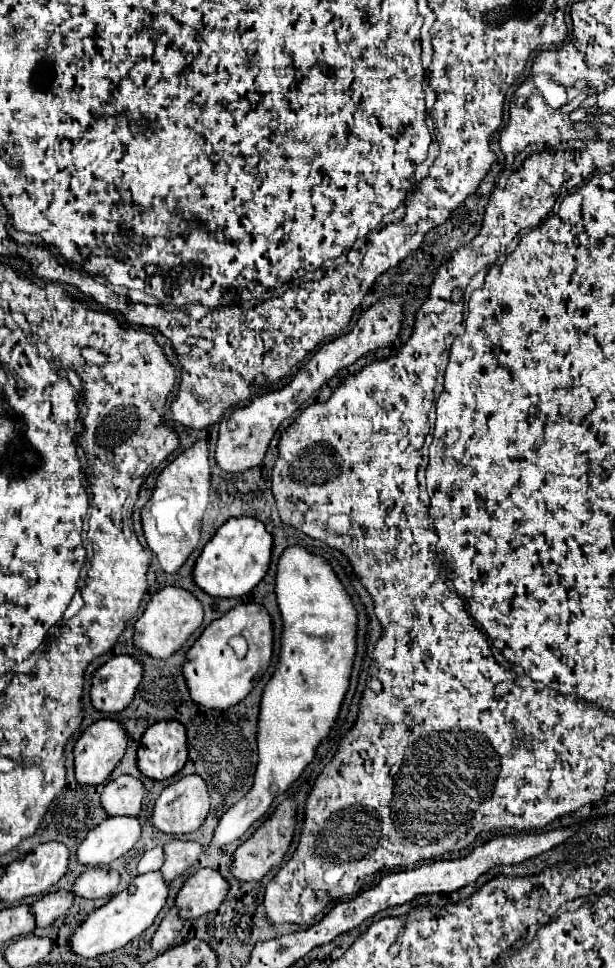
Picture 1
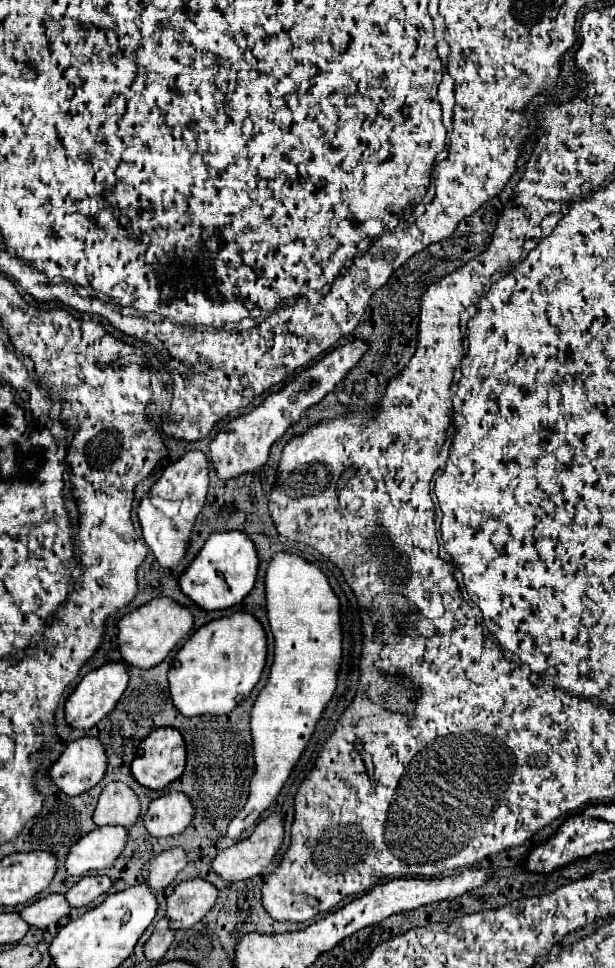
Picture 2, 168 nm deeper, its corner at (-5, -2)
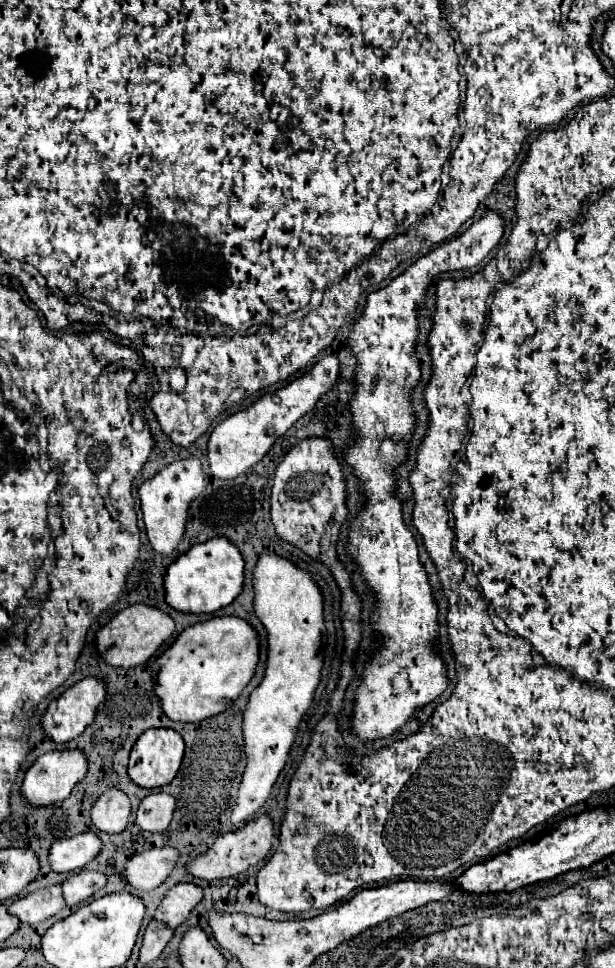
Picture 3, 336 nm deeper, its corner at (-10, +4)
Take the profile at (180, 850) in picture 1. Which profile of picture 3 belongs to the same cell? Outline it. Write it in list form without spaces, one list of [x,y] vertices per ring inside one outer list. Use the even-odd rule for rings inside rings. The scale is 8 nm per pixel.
[[[152,848],[138,856],[132,856],[122,872],[122,878],[136,890],[158,888],[178,862],[176,848]]]

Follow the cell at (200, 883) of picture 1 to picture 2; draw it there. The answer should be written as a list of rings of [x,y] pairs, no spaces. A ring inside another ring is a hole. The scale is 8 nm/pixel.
[[[203,878],[179,882],[167,900],[167,918],[173,930],[191,928],[197,924],[217,902],[219,890]]]

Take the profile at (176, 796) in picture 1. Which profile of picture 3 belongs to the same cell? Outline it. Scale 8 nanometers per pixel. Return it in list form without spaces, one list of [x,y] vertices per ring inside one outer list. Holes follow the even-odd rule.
[[[158,792],[146,796],[136,808],[136,824],[146,832],[164,832],[172,820],[174,800],[172,796]]]

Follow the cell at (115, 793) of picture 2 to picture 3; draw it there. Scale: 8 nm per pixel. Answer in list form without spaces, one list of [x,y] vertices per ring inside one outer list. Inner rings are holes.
[[[120,790],[104,792],[92,806],[92,824],[106,834],[118,834],[126,828],[132,814],[128,796]]]

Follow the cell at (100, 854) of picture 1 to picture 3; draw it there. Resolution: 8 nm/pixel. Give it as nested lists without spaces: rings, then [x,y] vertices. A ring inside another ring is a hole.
[[[92,832],[58,838],[50,848],[48,862],[54,872],[78,872],[100,852],[100,848],[102,842]]]

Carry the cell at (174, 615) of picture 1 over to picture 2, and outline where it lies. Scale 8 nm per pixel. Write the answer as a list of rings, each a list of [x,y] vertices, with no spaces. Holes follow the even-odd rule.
[[[157,598],[125,614],[117,622],[117,628],[119,628],[119,650],[123,660],[139,668],[151,668],[161,664],[181,640],[189,638],[189,632],[193,630],[193,614],[187,606],[171,598]]]

